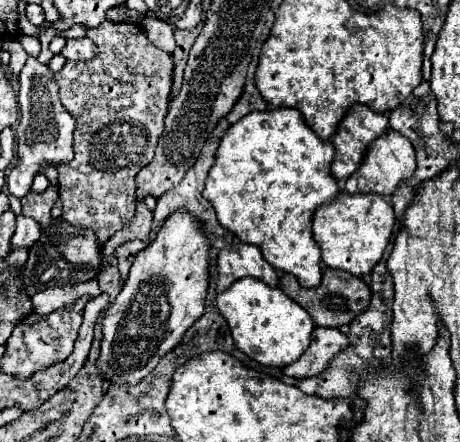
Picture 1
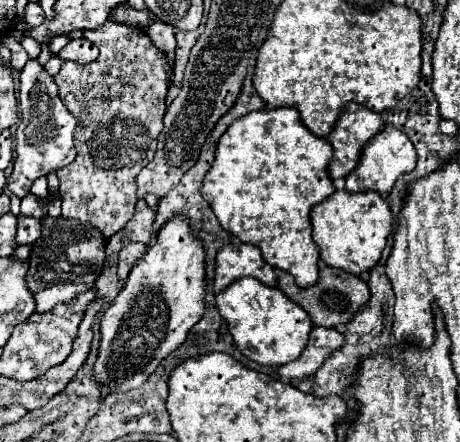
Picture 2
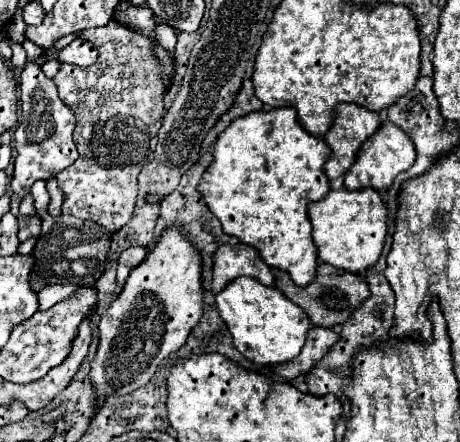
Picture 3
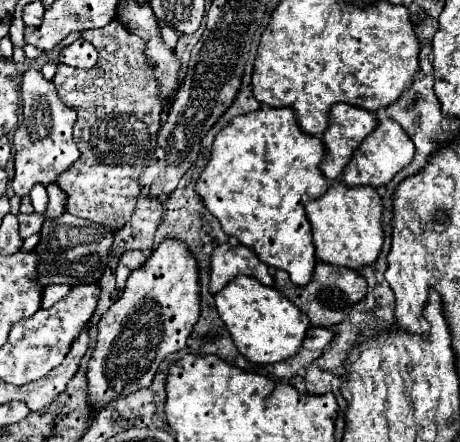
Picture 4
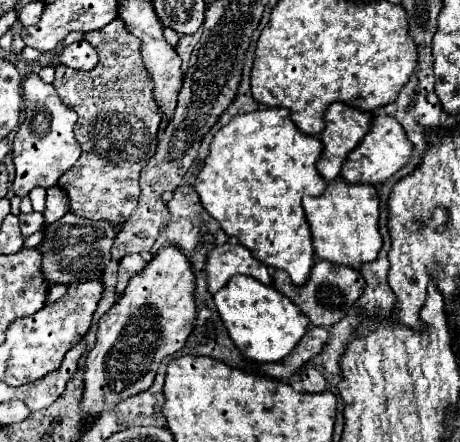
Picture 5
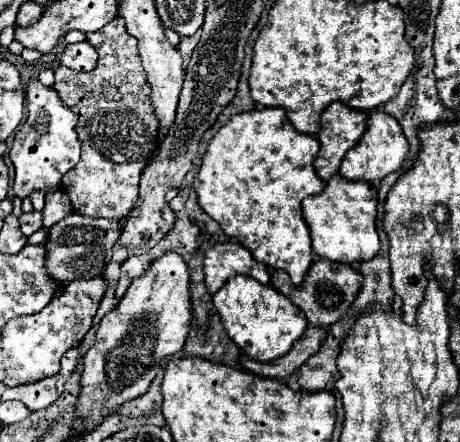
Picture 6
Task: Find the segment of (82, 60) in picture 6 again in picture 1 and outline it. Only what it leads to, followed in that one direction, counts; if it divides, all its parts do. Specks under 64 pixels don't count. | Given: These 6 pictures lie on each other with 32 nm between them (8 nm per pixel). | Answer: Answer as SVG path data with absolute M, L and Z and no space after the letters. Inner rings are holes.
M74 38L68 40L60 54L64 54L68 60L90 60L96 52L96 46L88 38Z

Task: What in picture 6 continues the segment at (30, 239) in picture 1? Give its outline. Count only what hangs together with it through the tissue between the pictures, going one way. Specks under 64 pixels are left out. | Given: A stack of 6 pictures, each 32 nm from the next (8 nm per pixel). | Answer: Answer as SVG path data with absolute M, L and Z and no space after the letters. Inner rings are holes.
M30 212L30 214L22 214L19 216L20 226L22 226L22 234L30 236L36 230L42 228L42 214L40 212Z

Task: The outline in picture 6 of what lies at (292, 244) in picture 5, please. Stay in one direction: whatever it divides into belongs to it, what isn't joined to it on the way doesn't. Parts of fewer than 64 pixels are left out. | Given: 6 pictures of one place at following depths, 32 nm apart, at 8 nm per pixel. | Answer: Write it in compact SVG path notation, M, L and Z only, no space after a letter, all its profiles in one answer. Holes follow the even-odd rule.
M260 108L236 114L210 140L202 168L198 172L198 180L194 180L198 204L222 226L224 234L236 238L244 248L252 252L258 262L286 270L294 284L304 282L304 276L312 266L310 230L302 218L300 202L304 196L314 196L326 186L326 182L320 180L314 170L314 160L320 152L318 148L320 142L314 136L296 132L284 108Z

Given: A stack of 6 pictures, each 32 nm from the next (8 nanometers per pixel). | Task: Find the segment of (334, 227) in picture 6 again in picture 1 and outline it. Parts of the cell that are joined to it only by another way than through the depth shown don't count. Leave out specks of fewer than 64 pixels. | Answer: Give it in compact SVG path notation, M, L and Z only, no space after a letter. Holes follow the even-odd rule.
M342 192L334 202L314 212L314 240L322 248L322 262L328 268L340 268L354 276L368 276L380 262L394 232L396 216L392 206L374 194L350 196Z

